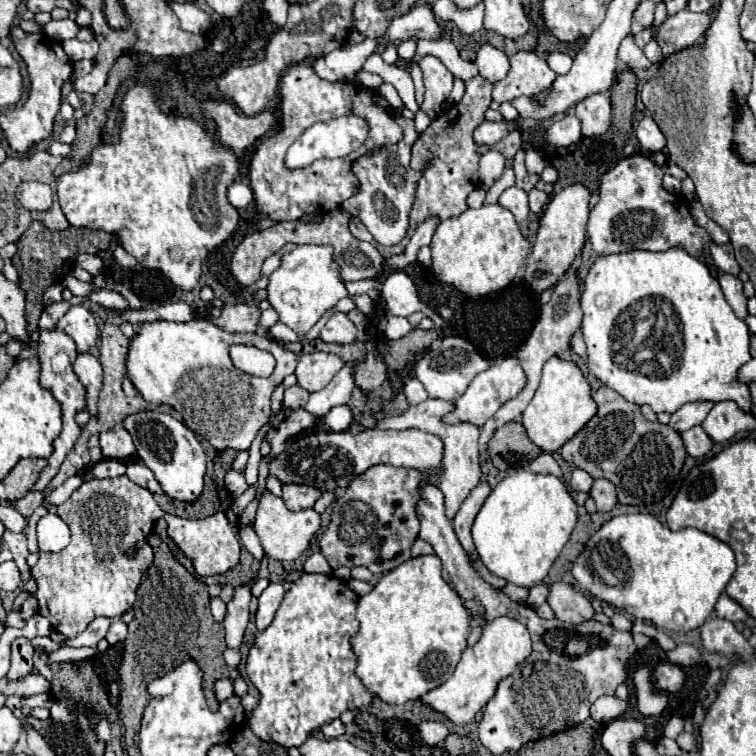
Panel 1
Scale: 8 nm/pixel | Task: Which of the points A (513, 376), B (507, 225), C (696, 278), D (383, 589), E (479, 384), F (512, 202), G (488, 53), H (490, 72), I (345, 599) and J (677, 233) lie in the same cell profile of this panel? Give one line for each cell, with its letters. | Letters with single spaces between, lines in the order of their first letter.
A E
B
C
D
F
G H
I
J

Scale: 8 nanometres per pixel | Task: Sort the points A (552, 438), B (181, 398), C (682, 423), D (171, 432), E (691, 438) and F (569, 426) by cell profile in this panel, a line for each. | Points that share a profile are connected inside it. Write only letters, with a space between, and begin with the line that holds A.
A F
B
C
D
E

